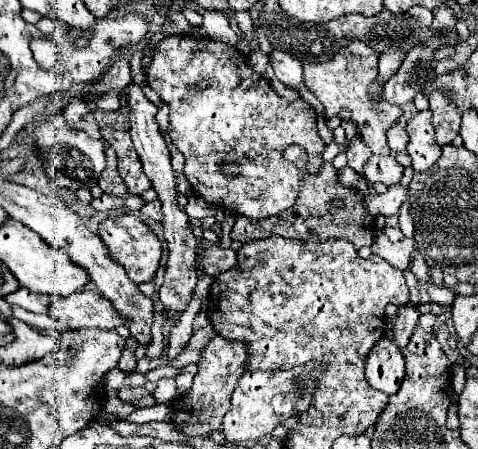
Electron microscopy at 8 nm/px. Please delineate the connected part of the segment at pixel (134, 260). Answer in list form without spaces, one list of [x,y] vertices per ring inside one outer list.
[[[112,209],[116,215],[113,219],[109,218],[106,221],[99,223],[97,230],[91,230],[92,233],[100,235],[100,239],[106,243],[108,251],[112,253],[112,259],[116,263],[120,263],[128,277],[140,285],[140,283],[146,283],[146,281],[152,281],[154,275],[156,275],[156,269],[158,269],[158,263],[160,263],[160,257],[162,257],[162,247],[160,247],[160,239],[154,235],[154,231],[142,223],[138,219],[139,211],[128,211],[128,209]]]

